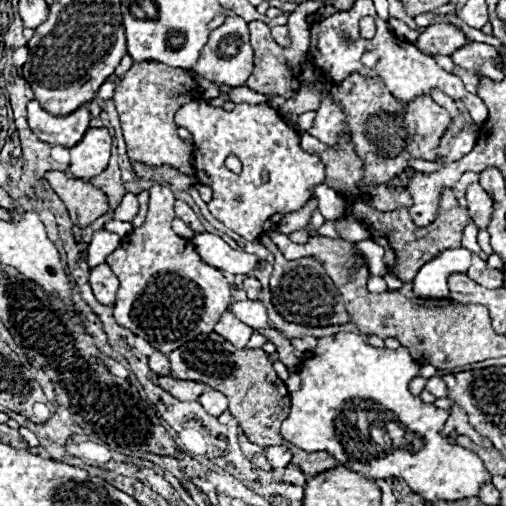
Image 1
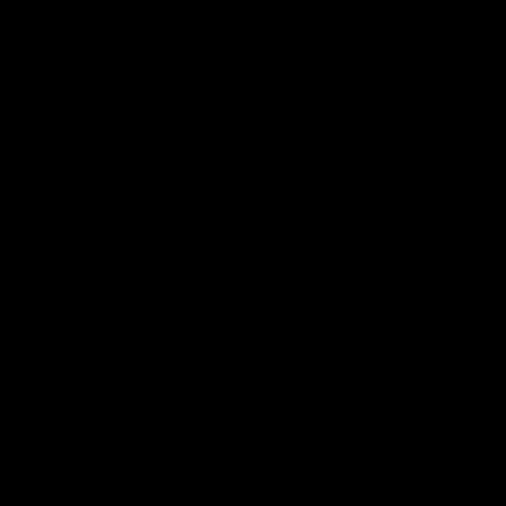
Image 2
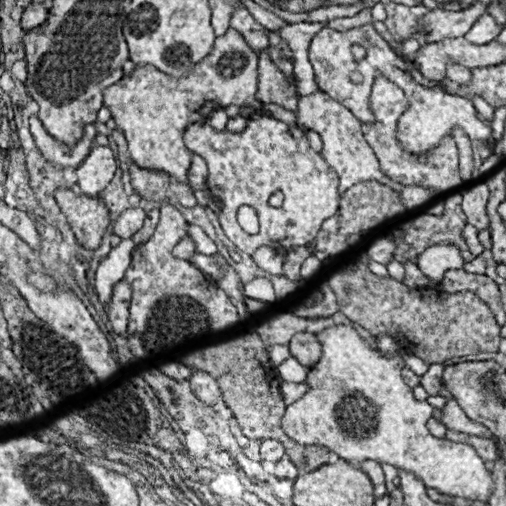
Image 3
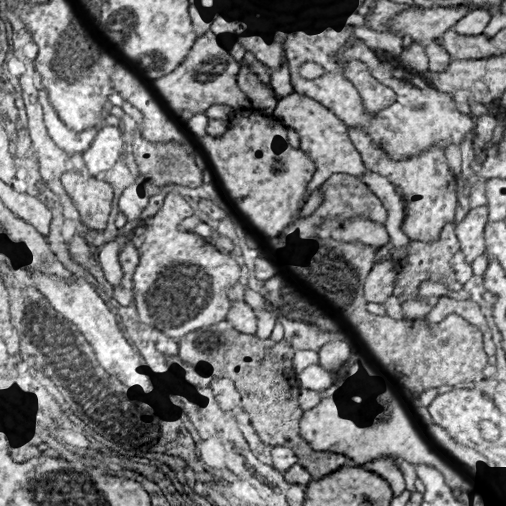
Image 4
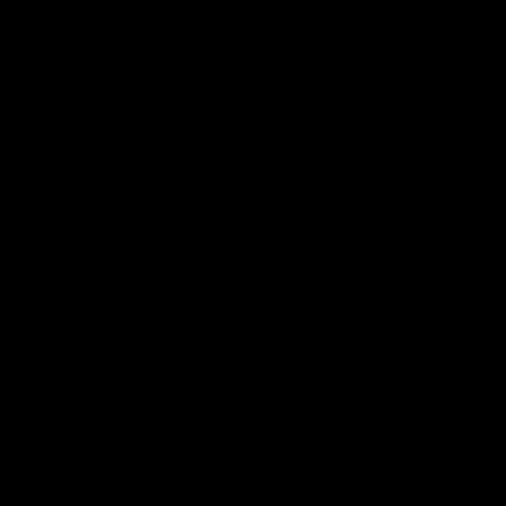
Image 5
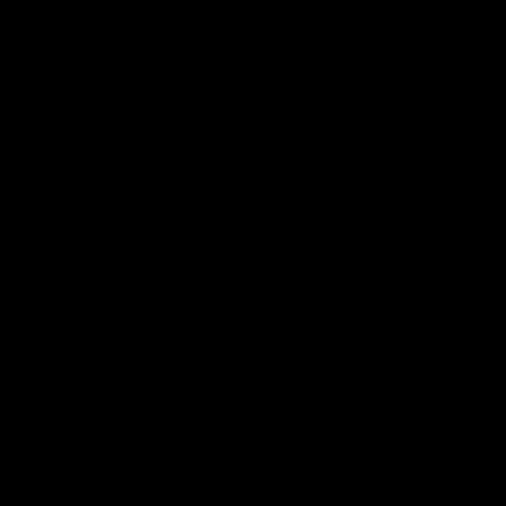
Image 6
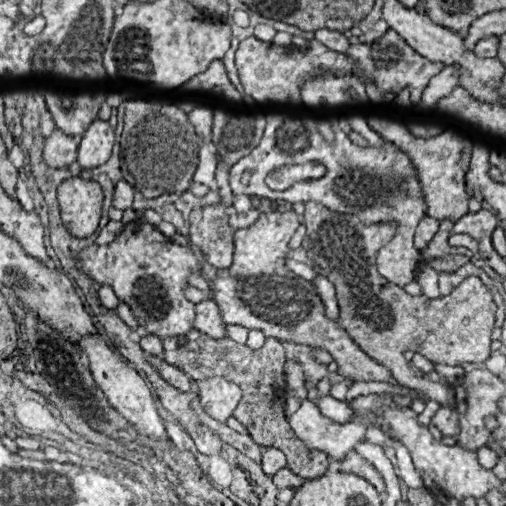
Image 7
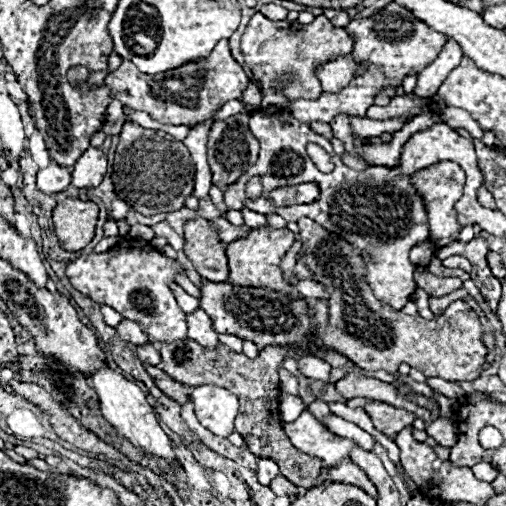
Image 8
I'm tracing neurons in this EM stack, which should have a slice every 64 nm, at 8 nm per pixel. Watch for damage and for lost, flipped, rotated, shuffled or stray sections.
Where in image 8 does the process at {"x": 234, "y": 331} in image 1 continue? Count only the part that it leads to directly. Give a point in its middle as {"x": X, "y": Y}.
{"x": 201, "y": 330}

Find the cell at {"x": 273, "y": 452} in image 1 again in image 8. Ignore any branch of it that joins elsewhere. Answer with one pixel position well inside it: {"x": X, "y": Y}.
{"x": 268, "y": 469}

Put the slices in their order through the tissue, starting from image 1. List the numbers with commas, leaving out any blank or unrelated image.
1, 3, 4, 7, 8

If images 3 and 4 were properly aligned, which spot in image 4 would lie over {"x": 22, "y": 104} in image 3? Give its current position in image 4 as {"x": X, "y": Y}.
{"x": 31, "y": 83}

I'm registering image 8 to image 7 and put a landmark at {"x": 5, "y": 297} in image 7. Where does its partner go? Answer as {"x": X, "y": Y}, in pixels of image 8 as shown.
{"x": 2, "y": 309}

